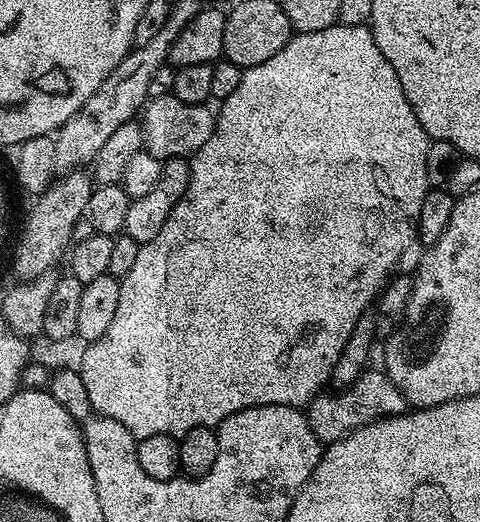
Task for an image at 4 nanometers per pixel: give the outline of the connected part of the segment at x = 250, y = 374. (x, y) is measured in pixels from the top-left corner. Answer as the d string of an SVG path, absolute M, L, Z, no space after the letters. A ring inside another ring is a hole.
M336 22L328 26L327 29L292 35L290 42L277 54L273 54L273 58L261 62L261 66L244 68L243 77L237 86L237 90L233 90L233 94L229 94L229 98L225 98L218 105L214 134L209 138L209 142L205 142L205 146L201 146L201 150L197 150L194 156L190 157L191 177L183 198L177 202L177 206L173 206L169 218L165 218L165 226L161 226L161 234L157 234L157 238L153 238L153 242L139 245L136 263L129 270L129 274L125 274L119 280L121 299L117 302L117 315L113 318L112 325L109 326L109 330L105 330L105 334L101 338L90 341L84 347L87 349L83 352L83 361L77 364L77 371L79 377L85 382L85 390L89 390L89 402L93 406L93 410L100 412L103 416L115 418L117 422L121 422L121 426L127 428L127 431L133 433L139 440L144 440L153 434L165 434L179 438L182 437L183 433L194 428L215 428L225 418L229 418L246 408L288 404L294 408L302 409L310 404L316 396L326 389L323 387L329 384L329 381L334 377L337 362L343 356L343 351L353 334L353 330L357 327L359 321L368 315L367 307L370 304L372 307L378 301L383 289L392 279L393 273L396 271L394 268L398 266L399 259L406 254L407 247L411 243L413 245L416 243L419 234L419 219L423 213L425 194L429 187L427 155L432 143L431 137L427 135L427 131L423 129L421 122L417 122L417 114L413 110L413 106L409 104L409 98L405 96L405 90L401 88L401 82L397 78L393 66L389 66L385 54L381 54L381 50L367 24L345 26Z

